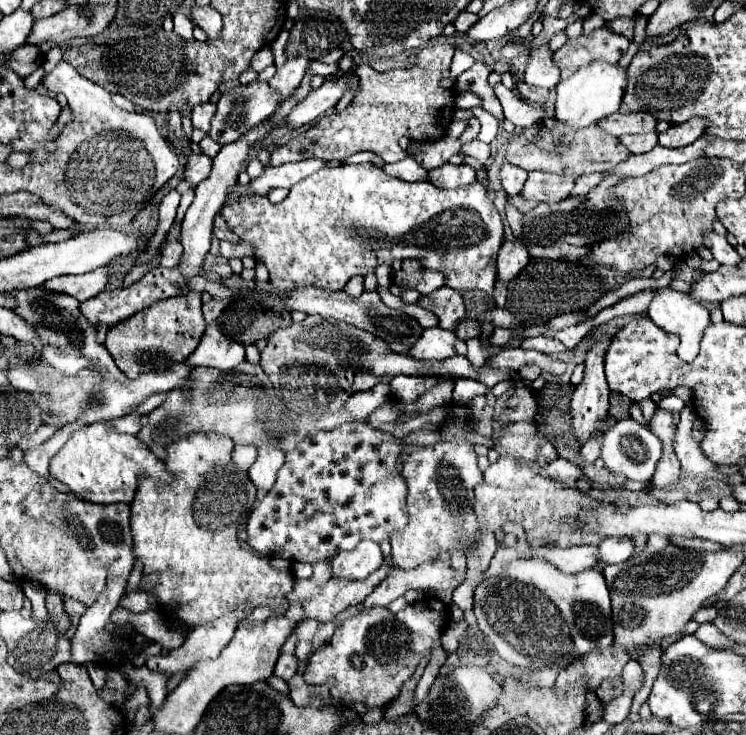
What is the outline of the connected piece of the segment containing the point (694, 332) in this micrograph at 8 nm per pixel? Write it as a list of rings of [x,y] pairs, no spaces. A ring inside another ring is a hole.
[[[671,286],[665,288],[651,288],[655,292],[649,308],[647,308],[647,316],[663,330],[673,332],[681,338],[681,344],[677,348],[677,354],[683,362],[693,362],[697,352],[699,352],[699,340],[703,336],[703,330],[709,326],[709,310],[703,308],[701,304],[697,304],[689,294],[685,292],[677,292]]]

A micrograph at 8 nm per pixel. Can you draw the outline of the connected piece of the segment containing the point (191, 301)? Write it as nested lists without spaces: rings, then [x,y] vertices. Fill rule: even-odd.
[[[191,290],[185,296],[159,300],[147,310],[141,310],[139,314],[113,324],[107,332],[105,348],[127,378],[137,378],[143,372],[169,370],[171,366],[185,362],[197,348],[203,330],[205,320],[201,312],[201,294]]]

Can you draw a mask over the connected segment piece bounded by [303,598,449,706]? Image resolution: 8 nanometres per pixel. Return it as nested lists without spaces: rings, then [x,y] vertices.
[[[437,598],[409,604],[393,616],[387,608],[363,610],[357,616],[347,618],[335,630],[329,646],[309,658],[303,678],[307,684],[331,682],[333,698],[341,698],[345,702],[365,702],[367,706],[385,706],[399,696],[425,650],[439,644],[447,622],[449,610]]]

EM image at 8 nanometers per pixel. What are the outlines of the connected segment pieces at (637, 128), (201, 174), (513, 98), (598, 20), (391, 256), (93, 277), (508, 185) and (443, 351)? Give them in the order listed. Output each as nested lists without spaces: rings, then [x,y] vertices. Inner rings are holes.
[[[615,112],[607,118],[601,118],[597,126],[601,130],[607,130],[609,134],[621,138],[625,134],[643,134],[643,132],[653,132],[657,120],[651,114],[645,112],[633,112],[633,114],[621,114]]]
[[[189,152],[187,166],[185,166],[185,180],[195,188],[199,182],[203,182],[211,172],[211,158],[205,154]]]
[[[501,82],[494,86],[494,92],[500,100],[505,119],[511,121],[516,127],[526,128],[531,124],[539,124],[545,120],[545,112],[547,112],[545,106],[537,108],[516,95]]]
[[[590,14],[583,24],[583,34],[589,34],[593,30],[601,28],[605,25],[605,21],[597,14]]]
[[[343,164],[317,170],[297,182],[281,204],[271,204],[267,196],[227,200],[221,216],[241,240],[253,244],[255,254],[261,256],[261,262],[269,270],[269,282],[277,290],[309,284],[325,290],[341,290],[353,276],[365,276],[379,264],[391,264],[395,258],[417,258],[423,268],[443,272],[445,286],[455,290],[485,290],[491,298],[497,280],[497,252],[505,242],[501,216],[481,182],[447,190],[429,180],[405,182],[387,176],[375,164]]]
[[[99,268],[93,272],[81,274],[81,276],[59,276],[59,278],[47,280],[45,288],[53,290],[53,292],[69,294],[69,296],[77,298],[79,302],[85,302],[87,298],[95,298],[95,294],[103,292],[107,282],[109,282],[109,270]]]
[[[511,164],[501,166],[501,184],[507,196],[517,196],[519,190],[523,190],[523,182],[527,180],[527,174],[529,174],[527,170],[511,166]]]
[[[439,326],[435,328],[427,328],[423,332],[423,336],[415,342],[415,346],[411,348],[411,356],[419,358],[419,360],[443,360],[453,356],[453,344],[455,344],[457,336],[453,332],[447,332]]]

